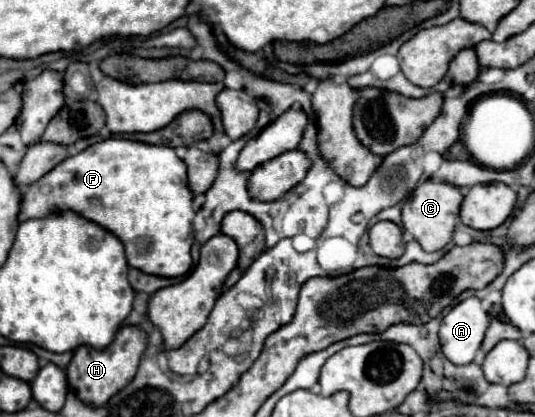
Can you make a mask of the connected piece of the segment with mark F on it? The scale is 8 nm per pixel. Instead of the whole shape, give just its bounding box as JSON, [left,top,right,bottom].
[19,138,193,278]

